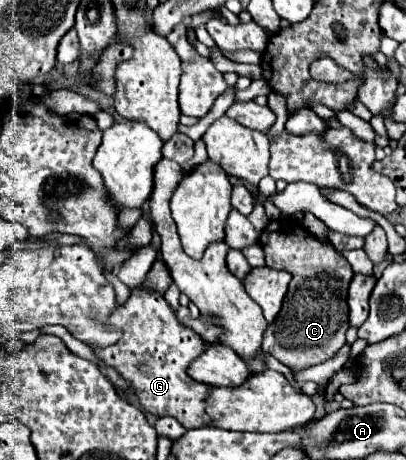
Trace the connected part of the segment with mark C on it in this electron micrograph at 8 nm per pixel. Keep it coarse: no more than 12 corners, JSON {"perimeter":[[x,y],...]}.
{"perimeter":[[294,219],[270,221],[268,267],[292,275],[264,351],[292,371],[346,343],[354,275]]}

